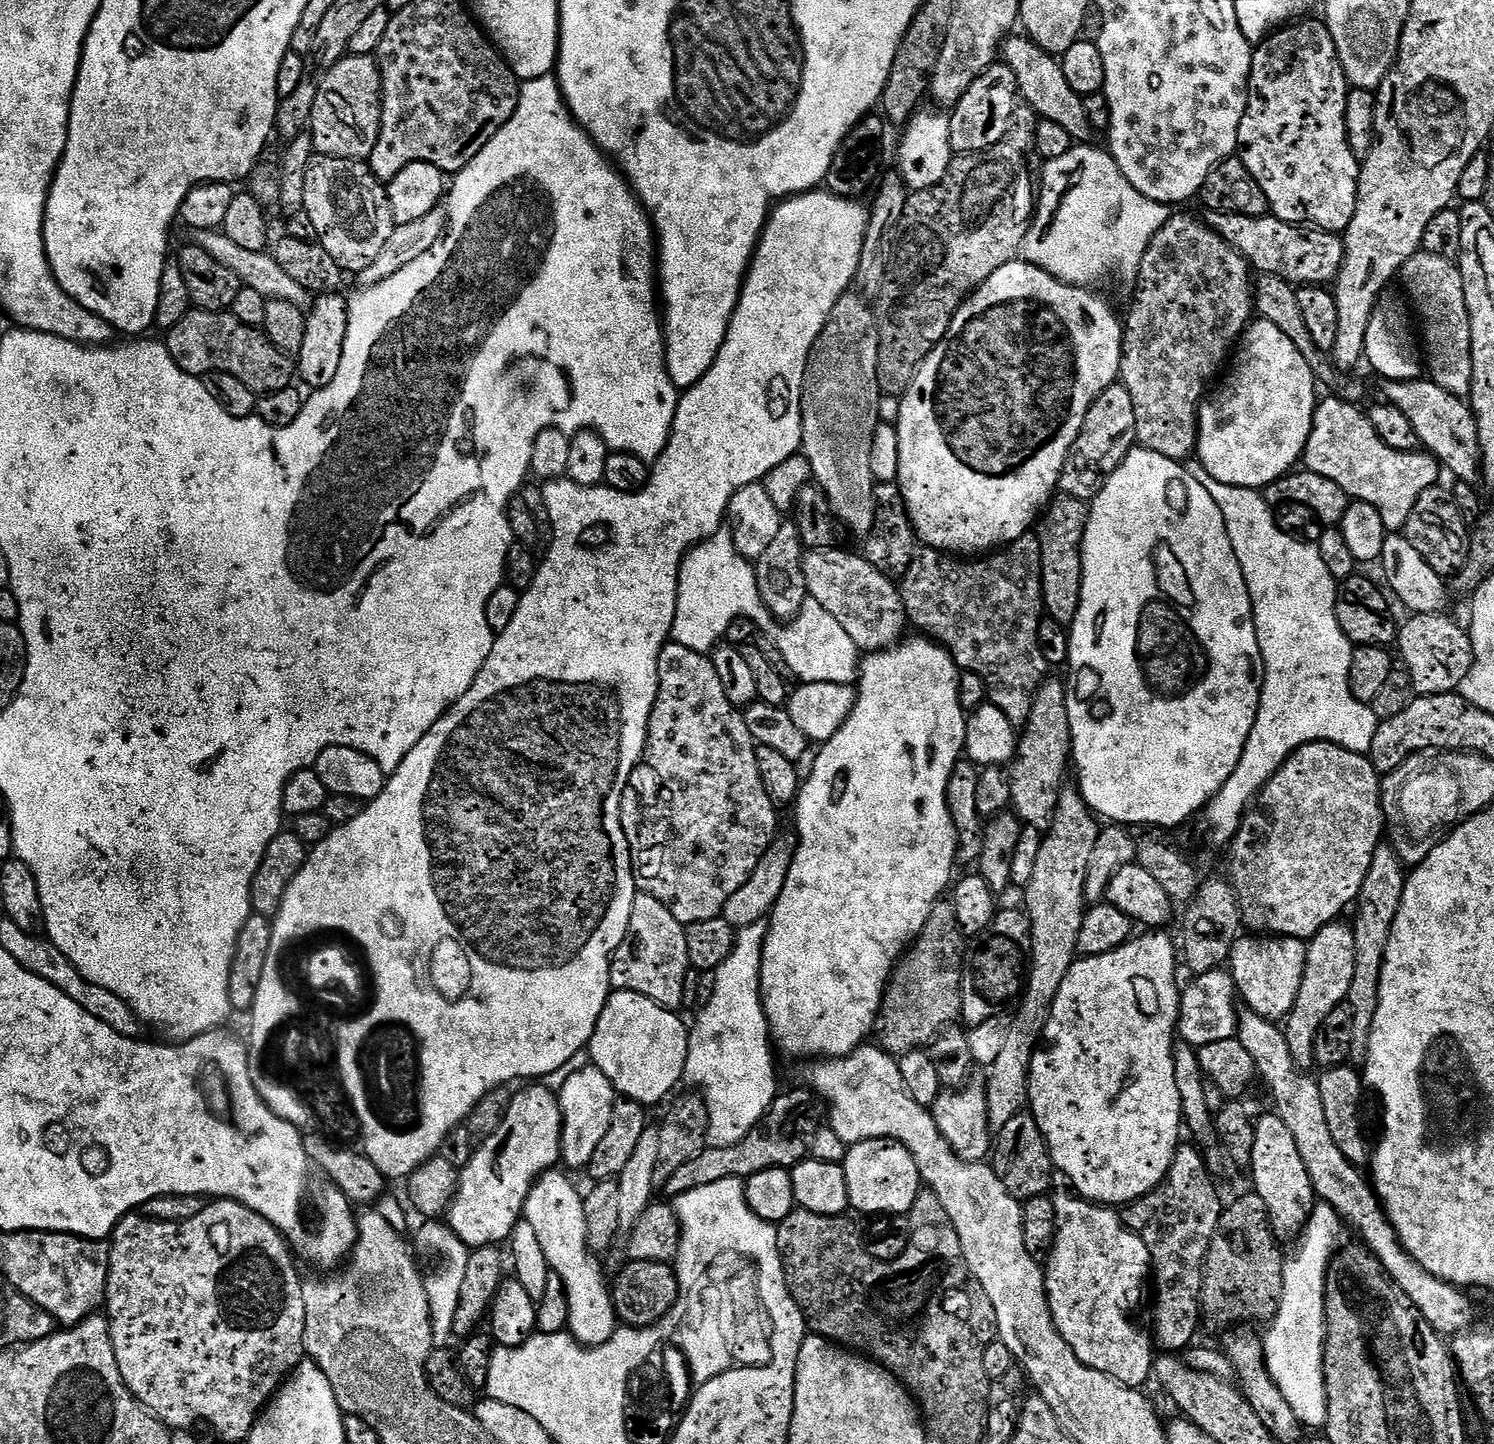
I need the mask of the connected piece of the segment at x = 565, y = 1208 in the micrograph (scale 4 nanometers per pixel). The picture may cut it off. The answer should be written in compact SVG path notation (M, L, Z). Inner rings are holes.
M549 1170L537 1180L528 1195L523 1219L528 1220L535 1231L551 1271L556 1272L566 1286L566 1298L570 1302L567 1331L578 1343L594 1348L611 1338L618 1321L612 1305L610 1280L604 1277L604 1268L600 1265L601 1257L591 1252L586 1242L584 1196L563 1174L560 1170Z

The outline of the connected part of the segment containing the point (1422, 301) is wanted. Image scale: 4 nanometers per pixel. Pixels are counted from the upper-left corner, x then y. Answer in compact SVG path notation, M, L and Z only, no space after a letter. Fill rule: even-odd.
M1423 250L1415 252L1411 258L1405 262L1403 268L1400 269L1398 273L1399 283L1404 283L1404 288L1408 291L1407 299L1410 301L1412 299L1411 307L1414 309L1416 307L1416 312L1420 315L1420 324L1424 327L1424 344L1422 340L1422 348L1428 351L1428 360L1426 356L1426 372L1427 375L1434 381L1438 386L1442 386L1442 390L1446 390L1450 394L1459 396L1461 398L1471 397L1472 394L1472 347L1470 346L1470 314L1466 310L1466 290L1464 289L1464 283L1462 282L1462 274L1460 273L1460 266L1456 260L1447 260L1446 258L1438 258L1438 254L1430 254Z

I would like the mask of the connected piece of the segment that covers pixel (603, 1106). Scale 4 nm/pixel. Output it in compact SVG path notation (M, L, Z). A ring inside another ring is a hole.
M590 1062L582 1070L577 1070L571 1078L566 1078L566 1086L558 1090L558 1095L564 1119L564 1137L560 1151L563 1167L587 1169L590 1158L594 1158L594 1149L602 1142L606 1130L610 1130L610 1114L614 1114L617 1090L610 1078L606 1078L606 1074L602 1074L602 1070L598 1070Z

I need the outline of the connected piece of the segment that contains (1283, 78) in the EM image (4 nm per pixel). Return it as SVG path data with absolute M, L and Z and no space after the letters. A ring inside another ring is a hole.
M1304 18L1299 22L1289 23L1287 26L1272 33L1261 44L1255 45L1252 53L1252 73L1248 79L1248 105L1246 114L1242 118L1242 126L1238 126L1238 158L1254 174L1258 186L1262 186L1262 194L1266 194L1271 215L1277 216L1287 224L1299 224L1313 228L1323 228L1326 232L1343 233L1350 226L1350 218L1354 218L1356 209L1356 195L1358 194L1358 182L1360 181L1361 161L1356 159L1350 150L1348 141L1348 127L1346 126L1346 98L1350 91L1350 85L1338 58L1338 50L1334 46L1334 38L1330 38L1330 30L1327 23L1319 19Z

